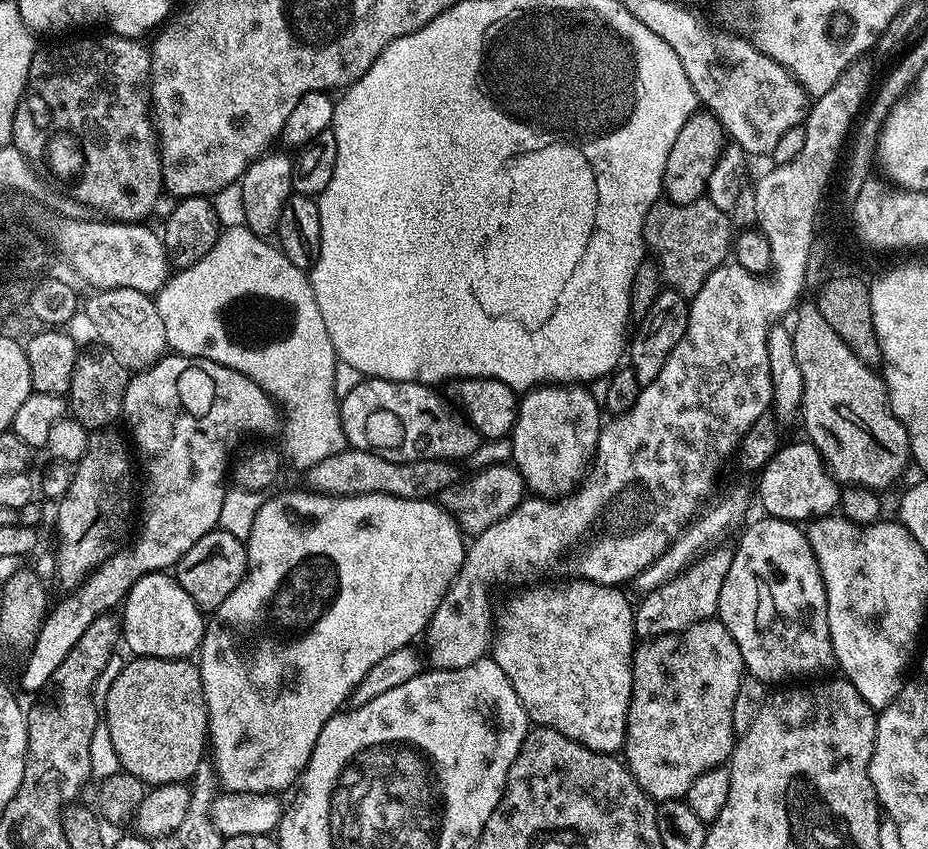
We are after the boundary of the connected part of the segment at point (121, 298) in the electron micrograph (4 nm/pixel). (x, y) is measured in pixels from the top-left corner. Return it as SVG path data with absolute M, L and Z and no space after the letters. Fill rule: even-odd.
M105 288L95 293L96 297L88 304L88 320L96 331L101 345L109 348L129 370L143 370L160 361L169 351L166 342L166 326L158 315L155 299L149 293L133 288Z

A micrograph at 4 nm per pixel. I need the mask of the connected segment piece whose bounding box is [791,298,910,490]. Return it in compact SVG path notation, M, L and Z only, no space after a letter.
M803 299L795 309L794 317L795 316L796 320L794 326L792 325L791 333L792 341L794 342L794 358L797 359L798 370L802 373L803 402L801 404L800 412L802 417L804 416L804 428L808 431L807 439L820 451L825 464L828 465L828 471L836 477L837 481L843 482L844 484L862 484L867 488L885 490L884 488L890 487L891 484L903 474L904 467L906 467L907 464L910 464L910 453L908 451L908 435L904 429L904 423L892 413L889 406L888 389L884 384L883 377L881 377L879 373L874 374L873 372L875 371L869 365L862 363L861 360L853 354L853 351L842 342L842 338L839 338L838 334L835 334L834 330L827 325L826 318L822 317L821 312L818 310L817 304L813 299Z

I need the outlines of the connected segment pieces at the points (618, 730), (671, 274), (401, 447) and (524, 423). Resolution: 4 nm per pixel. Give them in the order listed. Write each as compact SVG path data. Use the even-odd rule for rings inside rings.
M568 578L565 584L540 584L537 588L528 588L517 596L512 596L504 604L504 609L498 612L494 620L494 635L490 645L491 659L495 660L498 666L510 678L514 686L514 694L522 702L529 721L533 725L542 728L553 728L566 738L578 742L595 752L606 752L616 754L624 747L624 731L628 725L628 707L630 706L630 694L632 693L632 653L634 641L637 639L636 625L634 623L634 604L623 596L619 587L610 584L596 584L593 580L583 578Z
M667 198L656 201L646 214L644 223L645 245L656 255L660 276L667 287L685 298L702 290L706 278L725 263L734 242L734 227L729 213L718 210L714 202L701 198L689 204L674 204Z
M364 378L359 381L361 384L356 384L348 393L343 393L340 400L340 421L344 427L344 433L348 439L348 444L354 448L367 448L373 452L381 454L390 454L394 460L451 460L453 462L461 462L460 460L467 461L478 450L482 437L476 431L476 427L467 420L443 395L442 397L436 393L435 387L418 384L410 380L377 380L375 378Z
M537 386L519 397L516 425L510 433L513 444L511 463L522 474L529 493L545 500L559 500L576 491L592 467L602 427L600 416L601 405L584 386Z

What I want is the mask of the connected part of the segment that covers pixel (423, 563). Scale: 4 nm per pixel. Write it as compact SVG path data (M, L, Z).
M305 490L306 492L280 492L277 496L269 495L265 499L264 504L257 512L254 518L253 529L246 541L248 549L248 571L245 572L242 582L238 582L238 586L234 586L234 590L230 590L230 598L226 598L226 602L222 602L222 606L218 606L215 612L211 613L210 619L204 626L204 637L198 649L198 667L200 669L200 677L202 678L202 690L206 698L206 706L208 707L208 735L210 737L210 760L216 769L216 779L221 789L229 792L258 792L261 794L280 794L283 788L291 789L293 785L299 781L301 772L310 762L310 754L314 750L314 746L318 742L318 734L322 734L322 726L326 726L326 722L330 722L330 718L335 716L349 703L352 691L358 686L358 682L362 682L362 678L366 678L366 674L370 674L371 668L378 662L382 662L382 658L386 658L386 654L390 654L399 648L407 648L413 643L412 639L416 635L423 633L428 627L428 623L432 621L432 616L438 610L438 606L443 602L444 596L451 588L454 578L459 574L460 567L464 564L466 555L466 537L461 532L459 526L454 522L454 518L445 508L441 508L439 503L427 500L407 500L406 498L398 498L397 496L387 496L386 494L362 494L361 496L325 496L324 493L315 490Z

